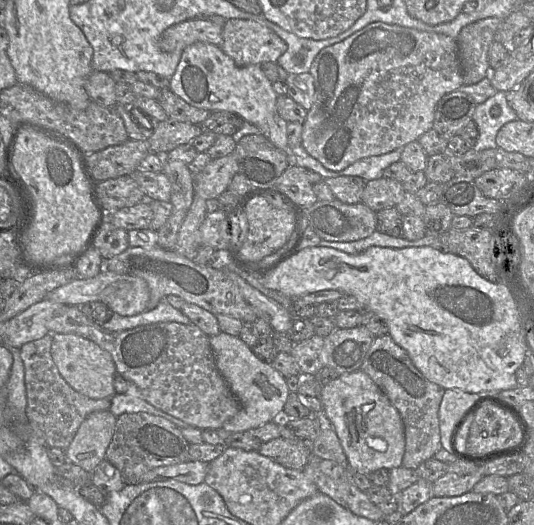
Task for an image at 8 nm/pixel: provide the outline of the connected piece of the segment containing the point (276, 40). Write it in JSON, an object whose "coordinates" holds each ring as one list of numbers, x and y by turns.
{"coordinates":[[228,19,220,47,238,66,277,62,287,50,286,42,273,30,249,19]]}

